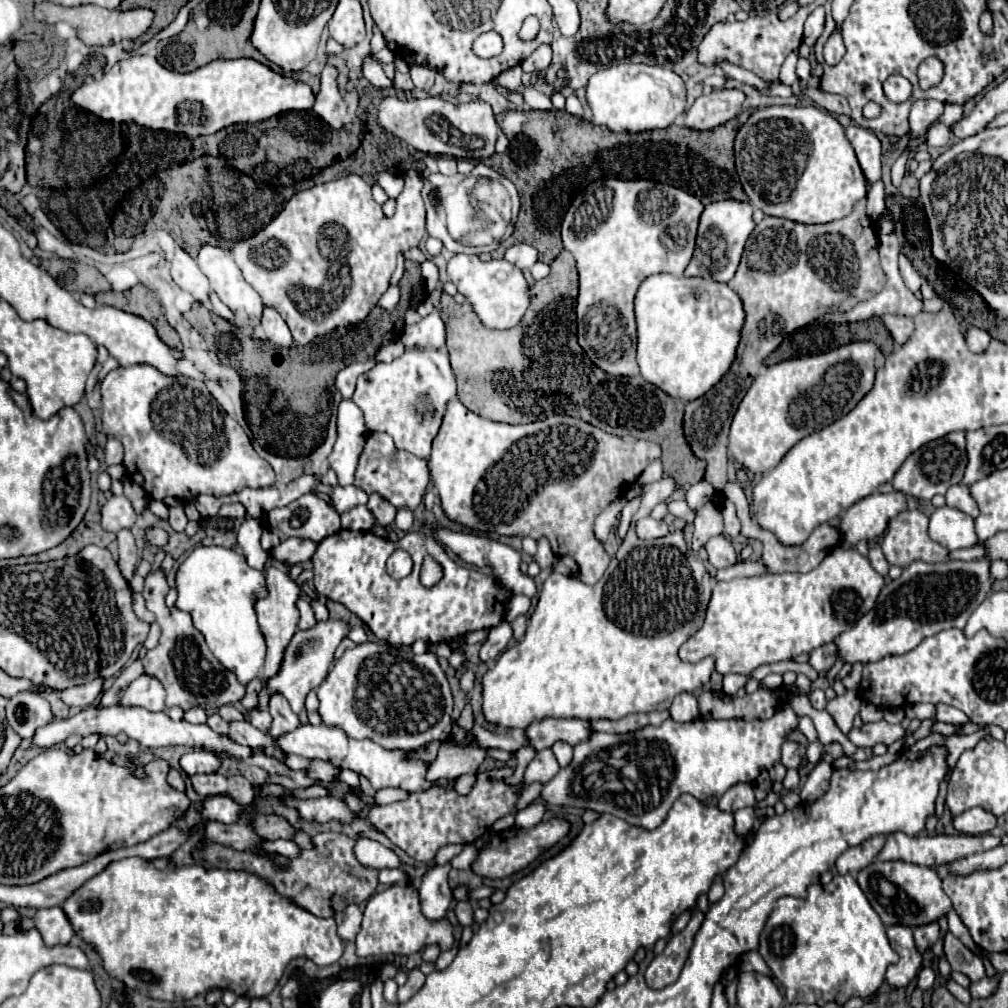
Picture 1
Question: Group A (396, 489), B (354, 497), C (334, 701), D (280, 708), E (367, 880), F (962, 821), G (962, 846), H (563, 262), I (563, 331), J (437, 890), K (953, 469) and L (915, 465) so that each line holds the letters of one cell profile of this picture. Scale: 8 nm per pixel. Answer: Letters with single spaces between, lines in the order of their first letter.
A
B
C
D
E
F
G
H I
J
K L

